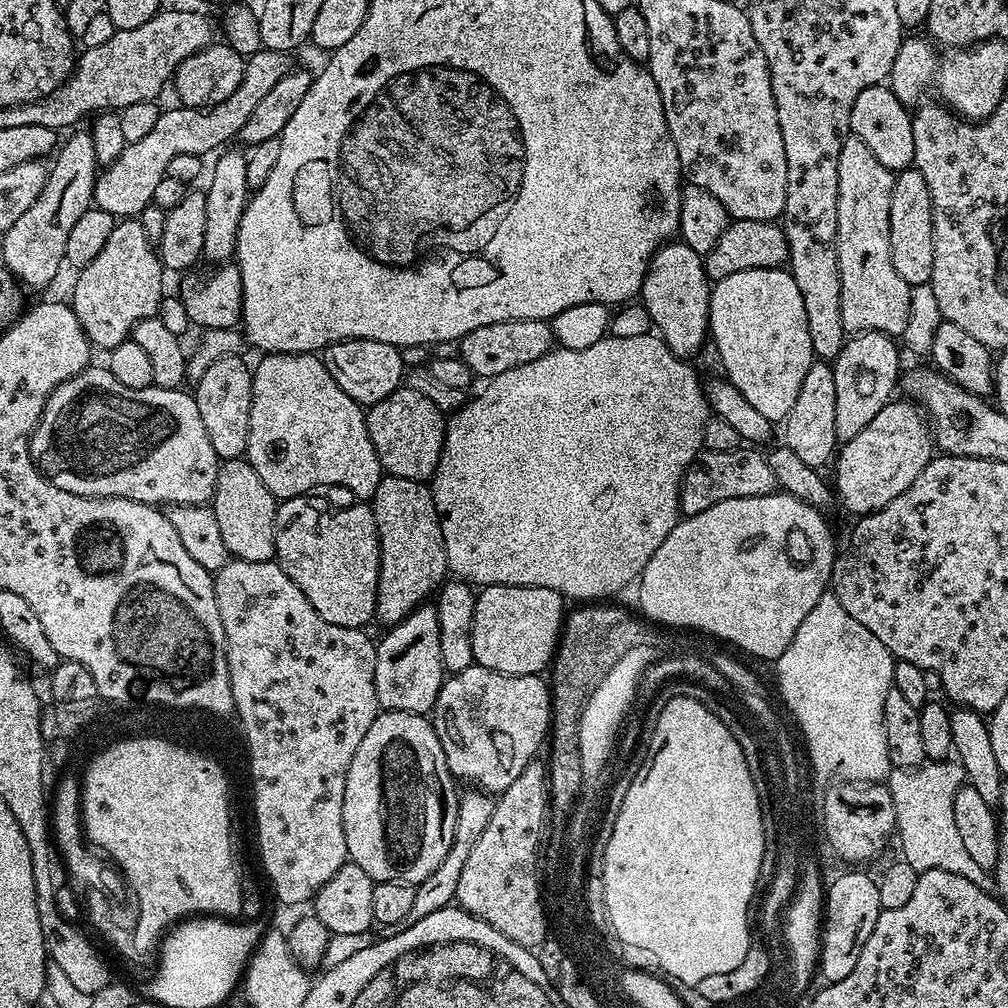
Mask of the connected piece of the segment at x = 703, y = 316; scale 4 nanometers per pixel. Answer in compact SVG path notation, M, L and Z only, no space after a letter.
M669 242L663 244L648 263L648 273L640 287L639 299L668 349L678 357L692 358L710 336L708 315L711 293L712 284L704 269L704 257L690 250L690 246L683 242Z

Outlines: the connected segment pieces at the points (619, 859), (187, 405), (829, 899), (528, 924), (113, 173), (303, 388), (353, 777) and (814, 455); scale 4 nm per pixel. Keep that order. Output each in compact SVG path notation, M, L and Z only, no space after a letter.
M679 695L670 698L670 702L666 702L666 706L662 706L655 713L653 723L653 734L649 739L649 755L647 761L640 772L630 783L629 790L622 800L622 806L617 814L617 820L614 822L613 832L610 834L610 840L606 843L606 850L604 854L604 902L605 910L608 913L608 921L611 924L612 932L617 941L621 945L629 944L632 948L641 948L644 952L649 952L654 959L660 963L659 971L665 977L672 980L681 980L687 984L697 984L702 982L702 978L710 978L710 974L726 974L730 970L734 970L734 966L742 966L742 958L746 958L748 953L748 944L750 939L750 919L749 911L753 907L754 900L749 898L747 892L752 894L752 876L757 876L759 872L765 867L764 864L764 850L766 850L766 843L764 840L764 813L765 809L762 807L762 792L755 788L754 778L750 774L750 766L746 766L746 754L742 754L742 746L738 746L738 742L734 738L734 734L730 734L730 730L718 717L710 710L706 710L706 706L702 706L702 702L694 702L694 698L686 698Z
M89 366L84 368L66 382L62 382L50 394L50 398L44 407L42 418L38 426L32 432L32 441L28 444L32 451L32 460L36 467L44 473L44 476L58 490L66 490L70 494L79 496L98 496L114 500L140 500L143 504L153 506L171 506L173 504L203 504L211 501L216 489L216 479L220 473L221 459L214 454L214 446L210 446L210 434L206 434L206 426L202 426L202 414L198 414L198 402L191 391L184 392L180 388L143 388L142 390L130 390L130 386L122 386L114 374L108 372L107 367Z
M848 870L826 888L822 909L822 935L820 937L818 972L827 983L842 982L854 970L866 938L874 930L882 911L878 902L878 886L873 877L868 877L864 870Z
M539 762L528 764L526 770L522 770L522 774L518 774L518 778L514 778L514 782L510 782L510 786L506 786L506 790L495 797L495 802L494 814L490 814L490 822L486 822L486 830L482 830L482 838L478 838L477 844L474 845L474 850L470 850L466 866L462 866L462 874L459 876L458 888L454 900L459 907L464 908L470 914L474 914L478 918L490 922L490 926L494 926L494 930L506 934L506 938L510 938L512 942L518 942L518 946L535 950L544 943L550 933L549 921L546 919L545 902L541 899L538 858L536 862L536 855L539 857L542 852L542 840L540 844L540 835L543 834L544 824L546 828L546 821L550 816L550 805L548 802L548 773L545 765L543 763L539 764Z
M264 48L247 57L242 82L238 86L238 90L234 90L234 94L230 94L230 98L226 98L226 102L218 102L209 108L185 108L181 106L174 110L161 111L158 123L150 129L150 134L144 135L139 142L125 144L122 154L118 154L118 158L114 158L112 165L103 169L97 175L96 189L92 195L95 207L106 210L106 214L117 218L139 217L140 212L146 210L146 206L152 203L154 190L158 187L158 182L165 180L168 163L175 156L178 154L194 154L195 156L207 157L208 152L213 151L212 153L215 153L217 150L223 149L227 145L224 144L227 140L232 140L235 136L237 139L243 133L244 124L254 114L254 106L258 106L258 102L262 102L262 98L266 98L266 94L270 94L274 82L278 82L290 71L288 60L289 57L285 53Z
M274 352L271 354L264 354L259 357L261 360L254 364L252 368L252 409L250 410L250 426L248 427L248 451L246 453L246 459L248 459L254 466L254 470L258 474L258 478L262 478L262 482L266 482L266 486L271 490L277 498L277 501L289 500L295 496L302 496L311 493L313 490L324 490L327 484L337 484L340 488L349 488L353 492L355 499L360 502L371 501L373 494L378 490L378 482L382 478L382 469L378 462L378 454L374 450L374 442L370 442L370 434L368 433L368 427L364 421L366 415L365 409L361 405L354 402L354 398L350 398L350 394L346 394L346 390L342 390L342 386L338 386L338 382L334 382L334 378L330 378L330 370L326 370L323 359L319 355L309 354L306 352L299 352L298 354L282 354L281 352Z
M381 711L370 722L370 730L366 730L366 738L362 738L346 774L342 822L349 861L362 866L373 882L422 883L442 866L442 858L446 858L446 850L454 842L461 798L455 783L452 771L446 766L446 754L442 754L442 742L438 742L438 734L427 715Z
M817 359L806 370L806 378L798 389L798 399L790 414L782 421L784 428L783 443L788 445L806 466L823 469L824 464L831 465L838 452L838 441L834 434L834 370L827 360Z

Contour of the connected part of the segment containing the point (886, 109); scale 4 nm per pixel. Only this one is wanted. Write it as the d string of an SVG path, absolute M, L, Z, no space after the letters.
M887 83L875 84L862 90L862 94L858 94L858 99L854 101L854 110L850 110L850 132L862 142L866 142L874 158L878 158L882 166L886 166L895 174L913 167L912 118L913 113L895 96Z

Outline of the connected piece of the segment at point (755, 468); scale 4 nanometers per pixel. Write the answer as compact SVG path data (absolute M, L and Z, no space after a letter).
M752 446L713 452L702 450L694 462L690 462L680 484L680 510L684 516L702 514L702 510L710 510L710 506L718 506L718 502L726 502L726 498L769 496L777 488L774 470L770 470L770 462L763 451Z

